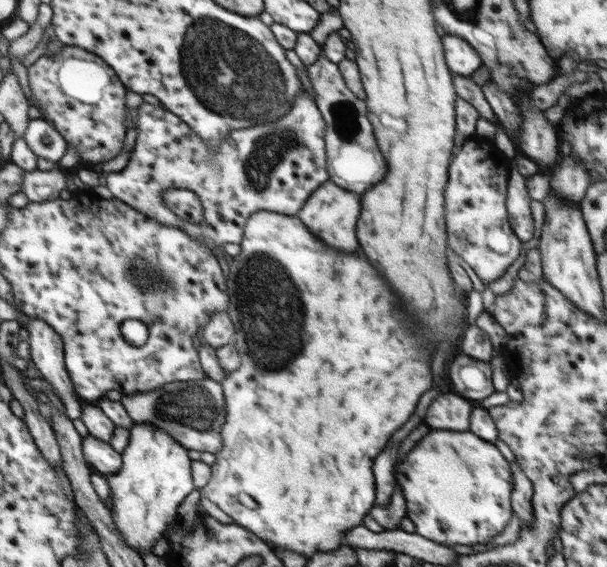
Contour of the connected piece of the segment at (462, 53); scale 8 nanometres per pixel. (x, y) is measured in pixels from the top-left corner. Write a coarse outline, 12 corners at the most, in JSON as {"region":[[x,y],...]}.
{"region":[[442,34],[445,62],[453,75],[469,77],[482,66],[463,38]]}

